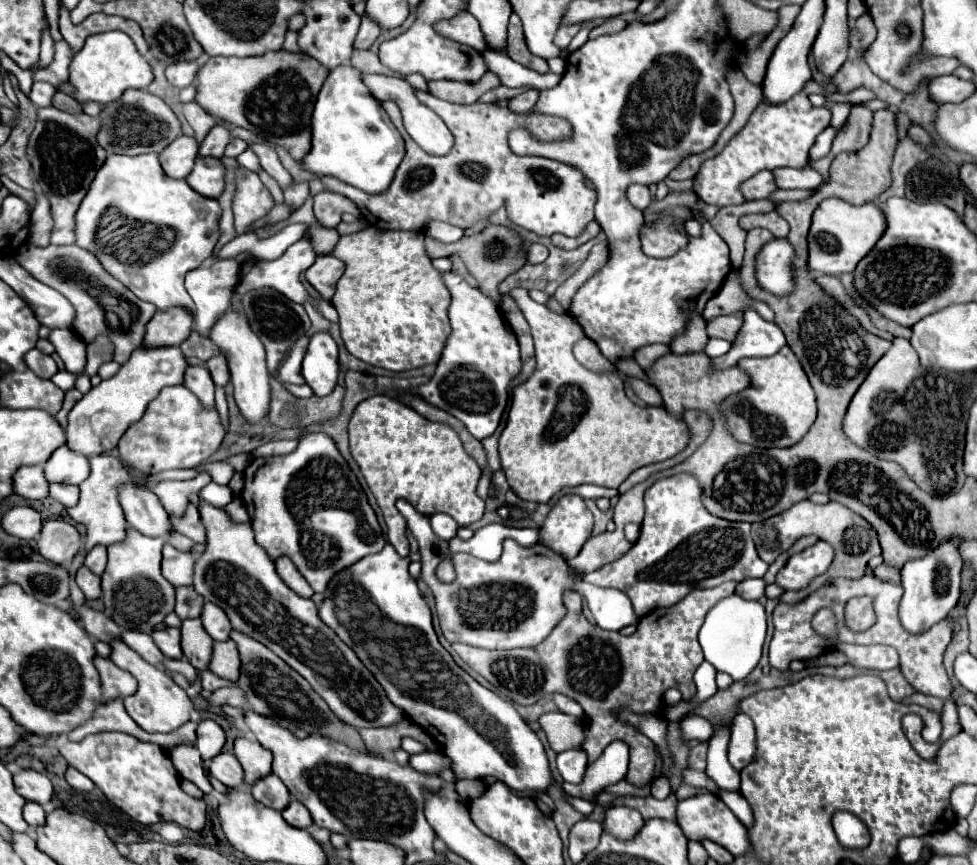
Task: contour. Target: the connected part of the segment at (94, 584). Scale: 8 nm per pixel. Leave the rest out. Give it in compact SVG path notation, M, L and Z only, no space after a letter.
M81 566L77 570L77 584L87 600L95 600L101 596L101 576L93 574L87 566Z

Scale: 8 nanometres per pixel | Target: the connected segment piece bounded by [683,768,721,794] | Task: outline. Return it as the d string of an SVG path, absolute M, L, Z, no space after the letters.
M685 770L683 772L683 780L687 782L687 784L691 784L691 786L699 786L699 788L705 788L705 790L709 790L709 792L713 792L713 794L719 794L721 792L721 788L705 774L705 772L695 772L695 770Z

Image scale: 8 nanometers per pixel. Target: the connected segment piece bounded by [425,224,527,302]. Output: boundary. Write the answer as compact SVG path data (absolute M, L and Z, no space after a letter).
M489 224L485 230L481 230L479 234L473 236L463 236L461 240L453 242L453 244L441 244L433 238L425 238L425 250L431 258L441 258L441 256L449 256L449 254L459 254L461 260L465 262L467 270L477 278L479 282L479 290L485 292L489 298L493 298L495 302L501 298L499 292L499 282L509 276L509 272L515 272L517 268L521 268L521 264L527 262L527 254L521 252L523 240L521 236L509 228L509 226L497 226L497 224Z

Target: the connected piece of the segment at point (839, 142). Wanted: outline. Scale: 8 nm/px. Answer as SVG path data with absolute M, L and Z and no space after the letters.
M855 104L851 108L851 114L847 118L847 122L843 124L843 128L837 132L835 140L833 140L833 146L831 146L831 152L827 154L827 158L819 160L813 164L815 170L819 170L825 178L827 178L827 172L829 172L829 166L833 162L833 158L841 152L855 152L855 150L861 150L867 142L869 142L869 134L871 134L871 124L873 124L873 110L861 106L861 104Z

